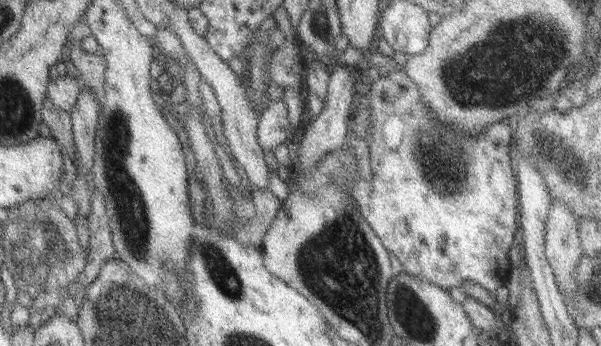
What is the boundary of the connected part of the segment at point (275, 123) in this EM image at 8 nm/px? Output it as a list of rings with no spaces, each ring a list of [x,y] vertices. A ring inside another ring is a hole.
[[[269,100],[267,107],[258,115],[258,144],[263,151],[275,150],[277,145],[288,142],[288,109],[286,103]]]

